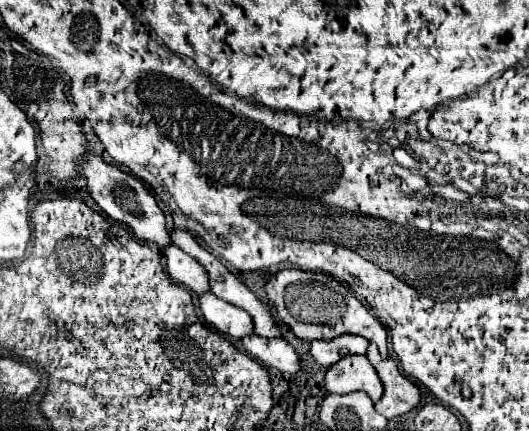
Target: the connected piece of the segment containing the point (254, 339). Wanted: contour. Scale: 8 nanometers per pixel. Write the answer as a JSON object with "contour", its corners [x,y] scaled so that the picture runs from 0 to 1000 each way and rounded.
{"contour":[[[471,777],[459,791],[459,810],[486,838],[505,852],[516,852],[531,865],[561,865],[569,861],[569,833],[561,814],[535,787],[505,787],[490,777]]]}

